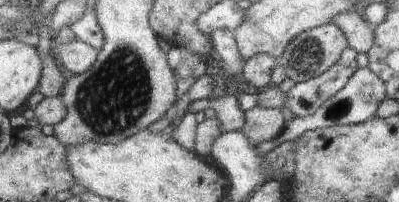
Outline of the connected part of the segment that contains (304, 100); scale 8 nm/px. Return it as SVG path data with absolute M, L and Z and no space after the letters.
M350 47L344 48L338 60L326 72L295 83L286 92L284 106L297 117L314 114L323 102L332 98L348 82L357 69L356 55L357 52Z

